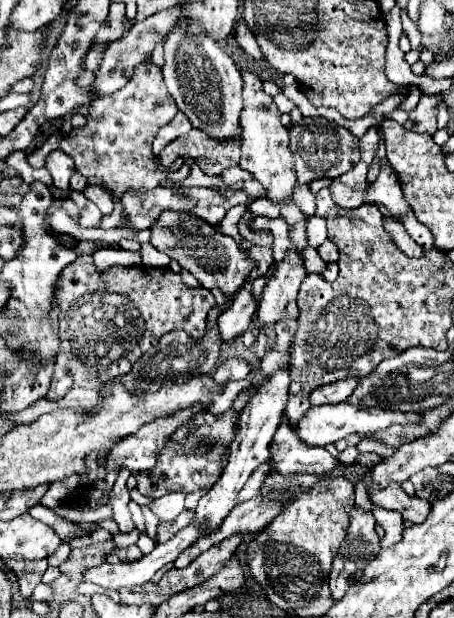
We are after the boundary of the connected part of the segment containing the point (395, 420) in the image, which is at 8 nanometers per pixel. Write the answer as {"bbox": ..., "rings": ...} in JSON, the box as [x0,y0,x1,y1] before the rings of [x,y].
{"bbox":[295,402,415,446],"rings":[[[349,402],[341,404],[325,404],[325,406],[311,406],[305,416],[297,422],[295,434],[309,446],[327,446],[331,442],[337,442],[345,438],[347,434],[361,434],[361,432],[377,432],[381,428],[387,428],[391,424],[409,424],[415,422],[415,412],[391,412],[381,408],[365,408],[365,406],[353,406]]]}

